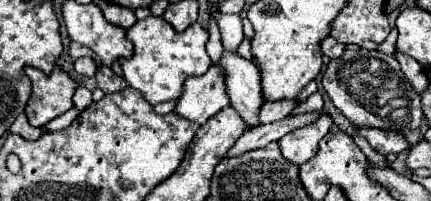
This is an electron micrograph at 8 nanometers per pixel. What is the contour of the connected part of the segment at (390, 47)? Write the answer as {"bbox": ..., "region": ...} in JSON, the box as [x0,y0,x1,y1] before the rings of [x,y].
{"bbox":[378,27,398,55],"region":[[[396,27],[392,28],[387,39],[378,47],[378,50],[387,55],[393,55],[395,52],[395,43],[398,37]]]}

